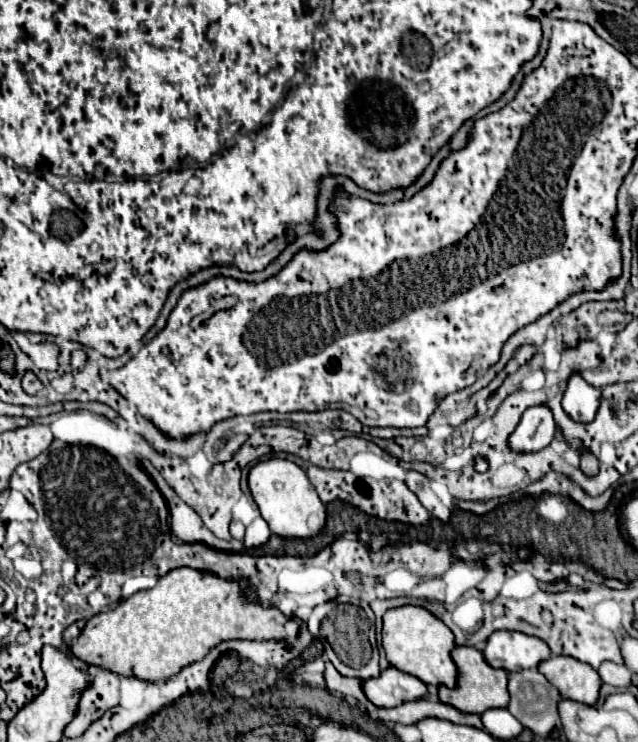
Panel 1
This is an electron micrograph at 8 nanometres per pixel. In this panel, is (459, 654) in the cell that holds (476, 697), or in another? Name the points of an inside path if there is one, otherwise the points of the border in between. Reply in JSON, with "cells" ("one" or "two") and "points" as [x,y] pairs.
{"cells":"one","points":[[475,676]]}

